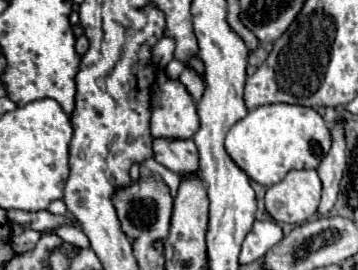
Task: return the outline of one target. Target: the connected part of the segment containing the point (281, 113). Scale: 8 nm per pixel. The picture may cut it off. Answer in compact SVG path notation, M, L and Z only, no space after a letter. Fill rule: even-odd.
M285 103L262 105L248 111L226 135L226 151L232 161L264 187L280 183L292 169L318 169L330 147L330 129L312 107Z

